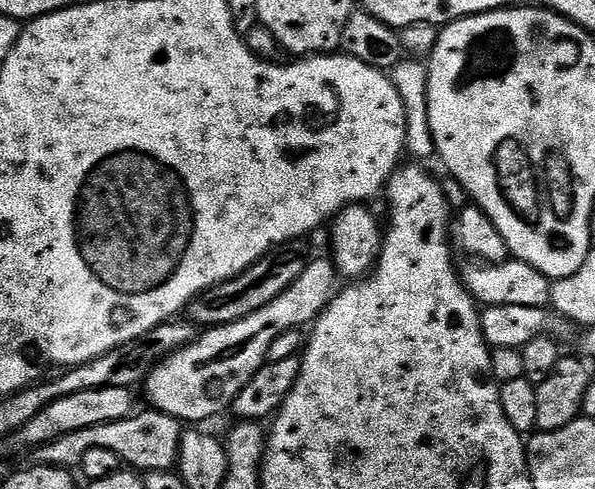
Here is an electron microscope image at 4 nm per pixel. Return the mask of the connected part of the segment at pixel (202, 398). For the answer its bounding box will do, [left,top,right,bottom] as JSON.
[145,258,337,425]

